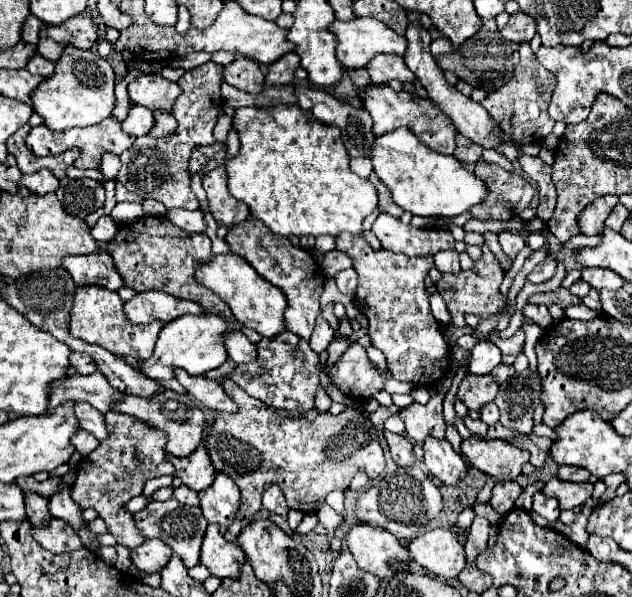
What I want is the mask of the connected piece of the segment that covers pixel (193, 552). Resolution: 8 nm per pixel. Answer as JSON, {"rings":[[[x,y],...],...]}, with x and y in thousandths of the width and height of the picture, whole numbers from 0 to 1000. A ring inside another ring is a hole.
{"rings":[[[277,834],[264,838],[264,841],[236,841],[226,854],[210,861],[210,871],[220,884],[220,891],[229,901],[255,901],[277,928],[283,928],[283,935],[290,938],[290,945],[296,951],[305,951],[315,945],[315,931],[318,931],[318,908],[324,898],[324,884],[328,874],[318,861],[318,851],[302,851],[302,848],[286,848]]]}

